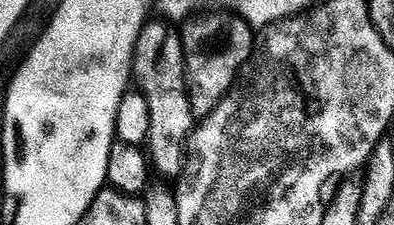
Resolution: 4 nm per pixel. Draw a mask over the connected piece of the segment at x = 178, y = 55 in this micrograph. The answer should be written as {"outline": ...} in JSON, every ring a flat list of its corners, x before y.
{"outline":[[165,19,161,21,146,20,142,24,141,32,137,34,137,42,133,45,133,64,131,66,131,77,135,82,140,94,145,97,147,111,149,112,149,130,143,142,147,150,147,158,150,166,157,169,165,177,180,178,183,166,187,161,187,142,195,129,195,118,189,106,189,91,185,88,185,52,181,42,180,32,172,29,170,22]]}

